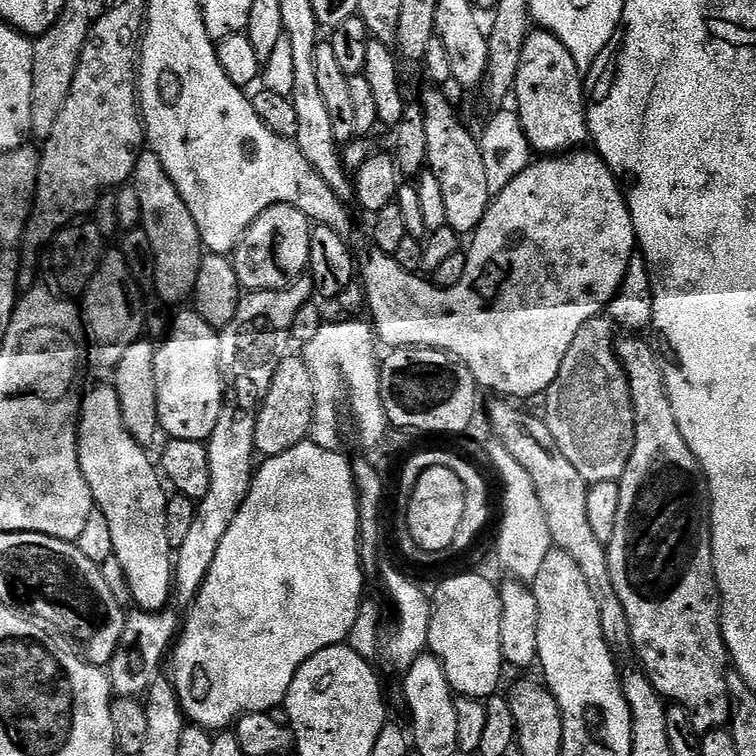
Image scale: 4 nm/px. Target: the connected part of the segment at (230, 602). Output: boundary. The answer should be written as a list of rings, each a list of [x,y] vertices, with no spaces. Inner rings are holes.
[[[305,442],[298,446],[294,446],[289,452],[283,452],[281,456],[265,459],[263,461],[264,465],[262,465],[261,468],[259,465],[258,471],[254,476],[252,489],[248,492],[246,502],[238,510],[238,514],[234,518],[230,530],[226,530],[226,538],[222,538],[222,546],[218,546],[218,554],[214,558],[214,562],[204,579],[204,585],[200,588],[199,595],[196,596],[196,599],[190,606],[190,611],[192,611],[192,613],[189,614],[188,621],[186,621],[185,624],[183,621],[182,631],[179,633],[178,639],[175,641],[174,651],[170,656],[170,668],[172,664],[172,673],[170,673],[170,676],[176,686],[176,697],[180,699],[180,711],[184,713],[185,717],[187,717],[193,725],[209,730],[224,730],[227,729],[224,727],[226,727],[228,723],[229,727],[233,722],[239,720],[241,716],[246,716],[253,712],[263,712],[268,714],[273,710],[276,710],[272,708],[279,709],[288,696],[290,682],[294,682],[294,674],[298,669],[304,665],[311,656],[318,654],[318,650],[326,650],[335,644],[345,643],[349,634],[352,633],[352,627],[360,613],[360,606],[365,603],[366,600],[366,596],[364,596],[364,579],[366,579],[366,573],[364,571],[364,565],[360,562],[360,497],[356,495],[356,478],[352,473],[353,461],[351,459],[347,460],[341,452],[342,451],[337,449],[323,449],[322,446],[318,446],[311,442]]]

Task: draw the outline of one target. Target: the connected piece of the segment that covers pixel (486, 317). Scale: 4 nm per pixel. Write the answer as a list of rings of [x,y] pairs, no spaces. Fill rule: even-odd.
[[[580,150],[567,158],[540,158],[528,165],[502,194],[496,196],[488,206],[488,212],[480,227],[471,237],[472,248],[468,252],[468,265],[462,282],[453,288],[437,288],[435,284],[423,275],[407,272],[398,266],[395,256],[388,256],[385,252],[372,250],[368,261],[362,264],[362,280],[364,276],[364,292],[368,295],[368,308],[372,311],[370,317],[374,331],[381,345],[388,344],[393,348],[436,348],[439,352],[447,352],[455,356],[465,368],[471,372],[477,385],[481,389],[489,388],[497,392],[500,398],[516,398],[512,396],[536,396],[547,393],[548,387],[558,378],[558,370],[562,370],[562,362],[566,358],[566,350],[570,350],[570,342],[574,342],[574,334],[582,330],[586,322],[597,319],[616,299],[625,283],[624,275],[628,272],[628,263],[632,260],[632,251],[638,248],[636,227],[628,209],[625,189],[621,181],[608,169],[608,163],[600,159],[595,151]]]

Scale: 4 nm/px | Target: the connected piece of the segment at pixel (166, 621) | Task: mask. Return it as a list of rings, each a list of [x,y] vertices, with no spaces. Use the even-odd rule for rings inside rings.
[[[172,606],[158,612],[129,611],[124,621],[120,649],[117,650],[110,665],[110,683],[113,693],[126,698],[140,698],[151,690],[154,682],[161,679],[160,667],[163,664],[165,667],[166,657],[173,647],[177,632],[178,620],[176,624],[176,612]]]

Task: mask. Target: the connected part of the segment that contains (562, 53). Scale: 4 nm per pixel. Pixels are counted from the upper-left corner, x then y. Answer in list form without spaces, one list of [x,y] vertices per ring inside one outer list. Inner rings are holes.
[[[529,31],[522,46],[522,62],[518,62],[514,108],[529,145],[537,153],[568,154],[589,143],[588,100],[583,79],[585,77],[574,62],[570,50],[562,46],[554,33]]]

